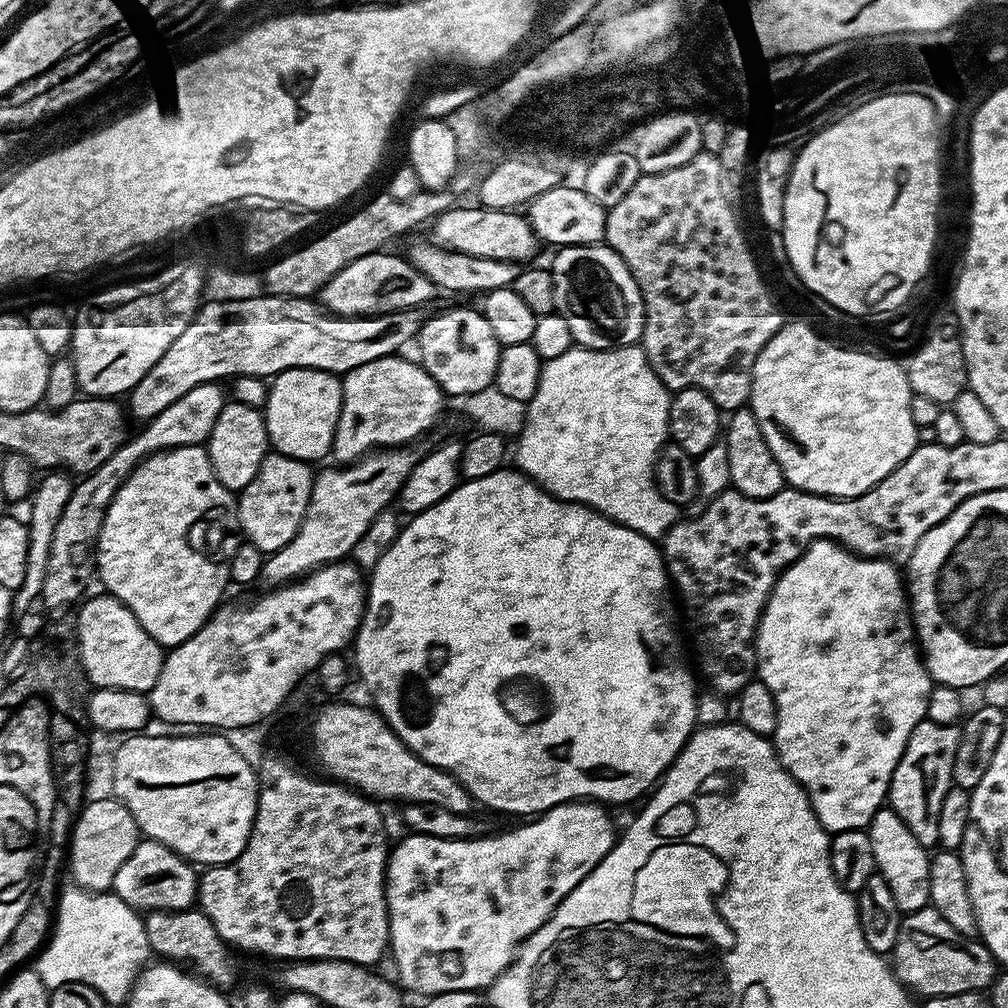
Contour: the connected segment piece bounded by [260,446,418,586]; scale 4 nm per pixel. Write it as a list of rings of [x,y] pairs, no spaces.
[[[408,446],[381,448],[361,456],[359,460],[347,466],[335,466],[336,468],[328,468],[325,472],[317,471],[312,482],[310,502],[306,506],[306,514],[302,518],[299,530],[296,531],[296,537],[286,542],[282,550],[271,553],[265,559],[264,568],[260,571],[260,580],[268,583],[268,586],[283,586],[293,580],[299,580],[302,576],[307,576],[309,572],[314,571],[315,568],[321,568],[324,564],[333,564],[336,560],[351,557],[356,543],[371,530],[372,523],[380,516],[380,511],[391,500],[393,503],[397,499],[410,470],[414,470],[418,456],[417,453],[412,453],[412,450]]]

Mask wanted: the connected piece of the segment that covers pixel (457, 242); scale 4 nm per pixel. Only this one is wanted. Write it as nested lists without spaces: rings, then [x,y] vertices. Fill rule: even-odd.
[[[453,206],[431,221],[431,239],[443,248],[462,254],[474,254],[478,258],[494,258],[513,262],[528,262],[536,252],[538,237],[527,215],[503,208],[459,208]],[[524,260],[524,261],[520,261]]]

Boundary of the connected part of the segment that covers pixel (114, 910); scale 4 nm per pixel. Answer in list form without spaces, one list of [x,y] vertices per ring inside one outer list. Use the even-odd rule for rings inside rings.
[[[69,886],[62,892],[59,893],[60,909],[55,909],[54,912],[54,931],[35,961],[35,972],[40,975],[44,987],[49,990],[70,982],[82,982],[98,990],[105,1005],[123,1005],[132,993],[132,986],[136,983],[140,969],[150,960],[150,949],[141,913],[122,902],[122,898],[118,898],[111,891],[87,892],[85,888]]]

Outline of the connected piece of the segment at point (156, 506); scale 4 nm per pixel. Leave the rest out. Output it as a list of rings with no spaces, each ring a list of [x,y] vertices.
[[[191,444],[145,456],[106,510],[94,557],[98,580],[132,611],[146,634],[165,649],[177,648],[189,640],[225,599],[224,591],[230,588],[228,563],[242,542],[237,503],[234,493],[218,482],[207,447]]]

